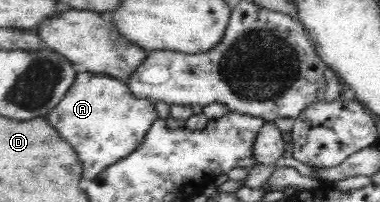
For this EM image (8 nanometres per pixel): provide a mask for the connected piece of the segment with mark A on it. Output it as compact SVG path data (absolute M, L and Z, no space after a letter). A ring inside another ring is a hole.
M79 69L73 85L46 118L76 151L83 168L81 178L88 180L97 178L105 168L134 152L153 122L159 119L154 102L134 96L126 82L83 69Z

